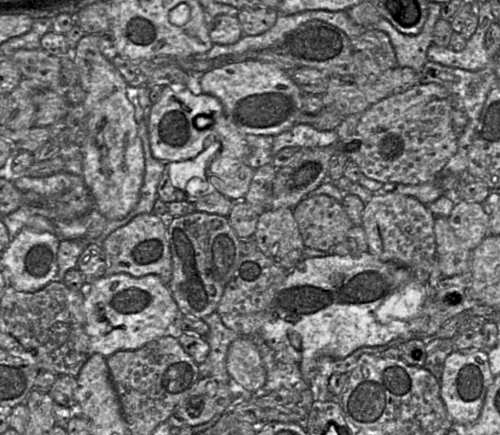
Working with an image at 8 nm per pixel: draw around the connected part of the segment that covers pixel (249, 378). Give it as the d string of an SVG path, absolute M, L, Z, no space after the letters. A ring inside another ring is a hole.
M238 337L229 346L226 369L230 378L248 391L259 391L266 382L266 371L256 344Z

